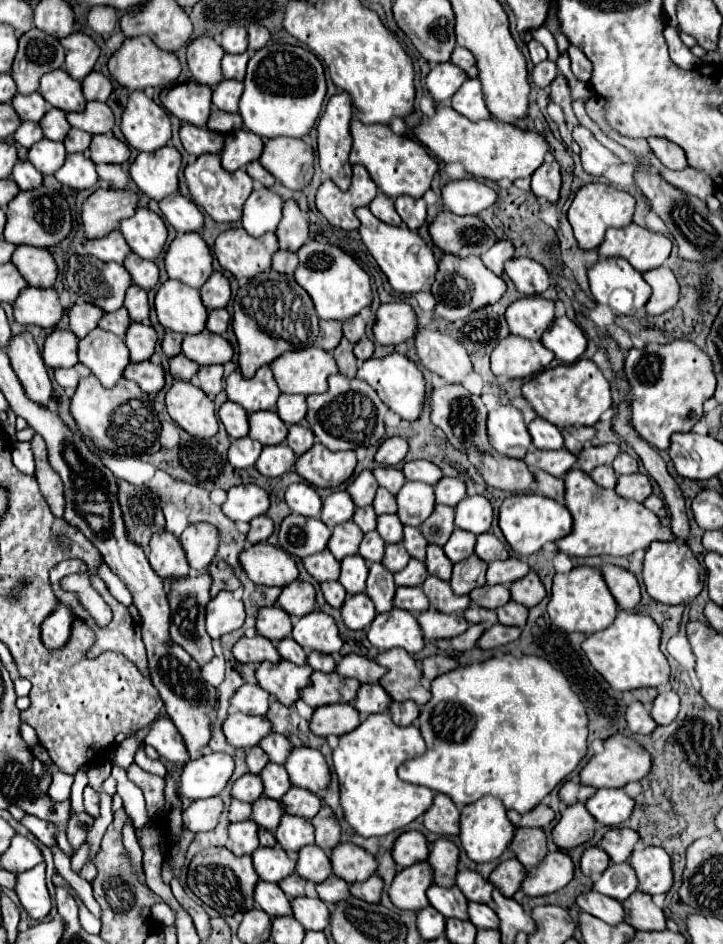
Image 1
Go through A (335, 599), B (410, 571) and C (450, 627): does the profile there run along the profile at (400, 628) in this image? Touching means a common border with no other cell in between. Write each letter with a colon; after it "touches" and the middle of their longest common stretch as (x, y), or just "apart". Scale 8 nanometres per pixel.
A: apart
B: apart
C: touches (420, 627)

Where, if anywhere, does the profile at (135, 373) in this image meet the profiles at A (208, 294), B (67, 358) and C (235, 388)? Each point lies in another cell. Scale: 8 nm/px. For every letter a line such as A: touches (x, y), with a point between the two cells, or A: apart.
A: apart
B: apart
C: apart

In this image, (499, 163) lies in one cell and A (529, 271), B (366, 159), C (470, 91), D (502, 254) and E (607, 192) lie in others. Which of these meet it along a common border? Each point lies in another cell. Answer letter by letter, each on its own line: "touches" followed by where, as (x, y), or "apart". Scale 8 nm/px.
A: apart
B: touches (425, 147)
C: touches (466, 116)
D: apart
E: apart

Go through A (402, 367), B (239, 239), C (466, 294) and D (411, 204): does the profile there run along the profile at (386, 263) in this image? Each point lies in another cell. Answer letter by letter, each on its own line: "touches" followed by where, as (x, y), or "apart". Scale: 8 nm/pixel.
A: apart
B: apart
C: touches (435, 275)
D: touches (409, 228)

